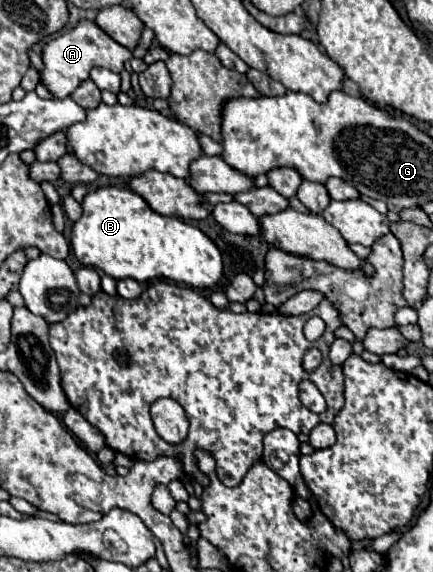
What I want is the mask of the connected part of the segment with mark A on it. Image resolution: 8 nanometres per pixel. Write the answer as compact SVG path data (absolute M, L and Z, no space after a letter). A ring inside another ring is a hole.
M81 20L73 30L63 32L61 36L57 36L55 40L51 40L45 48L43 48L43 72L41 72L41 82L45 84L45 88L57 96L57 98L67 98L83 80L89 78L89 70L93 66L101 66L101 68L111 68L113 72L121 72L125 60L133 58L131 50L113 42L95 22L89 20Z

